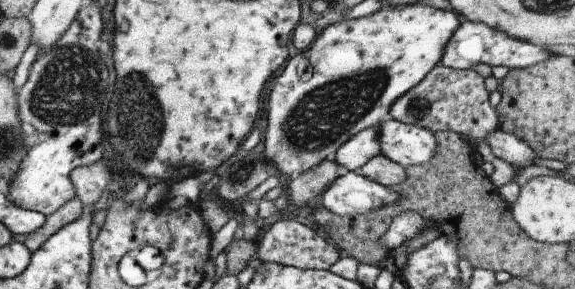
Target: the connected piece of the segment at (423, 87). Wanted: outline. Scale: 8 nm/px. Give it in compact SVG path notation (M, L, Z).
M439 64L434 65L421 81L418 81L414 87L408 89L390 105L387 118L401 123L418 125L418 127L424 127L432 132L449 130L462 137L464 135L474 137L477 153L483 162L489 162L494 167L489 180L496 190L502 185L508 185L510 181L514 181L518 187L522 187L532 177L559 177L558 171L534 164L516 169L516 167L512 167L512 163L502 161L492 154L484 137L497 129L498 119L496 111L490 106L488 99L489 93L484 88L483 78L477 72L471 69L446 68Z

